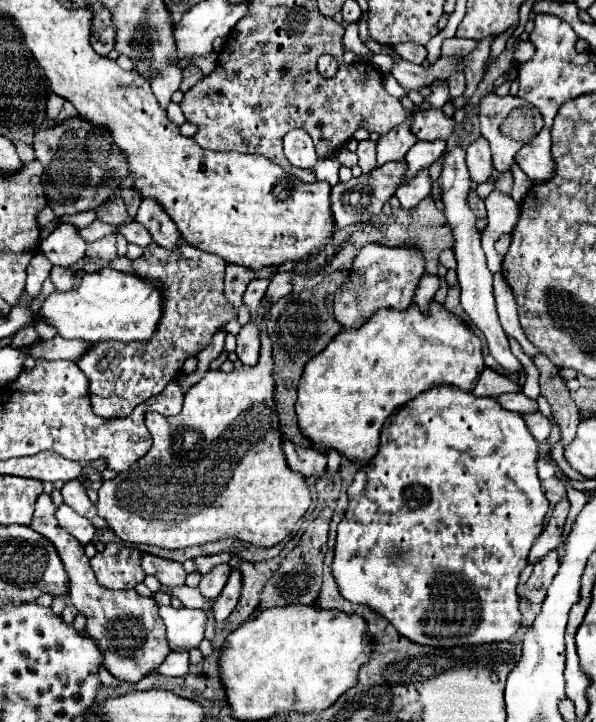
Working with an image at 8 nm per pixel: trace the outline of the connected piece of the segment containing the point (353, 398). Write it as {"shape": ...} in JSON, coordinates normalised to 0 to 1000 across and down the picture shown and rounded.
{"shape":[[[725,417],[718,434],[708,434],[698,420],[685,431],[631,431],[611,453],[570,458],[550,481],[523,494],[523,503],[510,508],[510,519],[500,536],[497,575],[503,597],[523,608],[530,622],[564,622],[584,636],[617,641],[638,614],[638,597],[648,580],[701,544],[721,539],[725,533],[752,530],[765,533],[775,542],[792,542],[799,536],[802,519],[812,511],[809,497],[809,472],[795,458],[745,422]]]}

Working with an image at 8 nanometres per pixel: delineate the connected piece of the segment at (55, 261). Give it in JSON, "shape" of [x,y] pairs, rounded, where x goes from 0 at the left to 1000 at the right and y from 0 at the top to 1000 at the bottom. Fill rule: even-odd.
{"shape":[[[101,309],[70,337],[67,348],[84,359],[87,367],[117,370],[144,353],[144,334],[121,309]]]}

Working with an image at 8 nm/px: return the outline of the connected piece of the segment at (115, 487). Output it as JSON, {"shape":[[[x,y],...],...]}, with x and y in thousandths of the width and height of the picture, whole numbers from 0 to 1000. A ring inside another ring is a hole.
{"shape":[[[463,378],[446,400],[443,409],[443,436],[436,445],[436,497],[426,508],[403,508],[403,511],[389,511],[386,517],[376,514],[349,514],[346,522],[339,528],[332,528],[329,533],[322,533],[312,544],[312,555],[309,555],[309,566],[295,575],[295,578],[275,578],[268,572],[248,572],[245,575],[245,591],[258,608],[255,622],[245,633],[238,633],[235,639],[228,639],[218,647],[218,658],[215,652],[208,658],[195,658],[185,666],[174,666],[171,675],[164,677],[164,713],[174,716],[181,722],[181,730],[211,752],[245,752],[245,755],[262,755],[262,758],[275,758],[275,760],[309,760],[309,758],[326,758],[326,755],[342,755],[342,752],[356,752],[356,749],[369,749],[369,747],[406,747],[416,749],[423,755],[433,758],[456,758],[466,755],[470,749],[477,749],[490,733],[497,730],[500,719],[513,711],[513,705],[523,697],[520,688],[520,675],[513,669],[513,661],[503,658],[500,652],[490,652],[477,636],[477,625],[473,625],[473,602],[470,602],[470,591],[466,591],[466,575],[463,575],[463,558],[460,558],[460,530],[456,530],[456,508],[460,508],[460,497],[456,497],[456,472],[450,470],[450,458],[446,458],[446,447],[450,447],[450,431],[456,428],[456,420],[463,420],[466,414],[473,414],[477,409],[483,409],[490,403],[490,386],[487,378]]]}

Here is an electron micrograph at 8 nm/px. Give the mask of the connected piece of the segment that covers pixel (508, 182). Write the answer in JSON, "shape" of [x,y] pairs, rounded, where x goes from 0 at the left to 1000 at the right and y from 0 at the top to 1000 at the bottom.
{"shape":[[[846,237],[842,242],[836,242],[836,248],[829,251],[832,265],[839,267],[859,267],[859,256],[862,256],[862,245],[856,237]]]}

